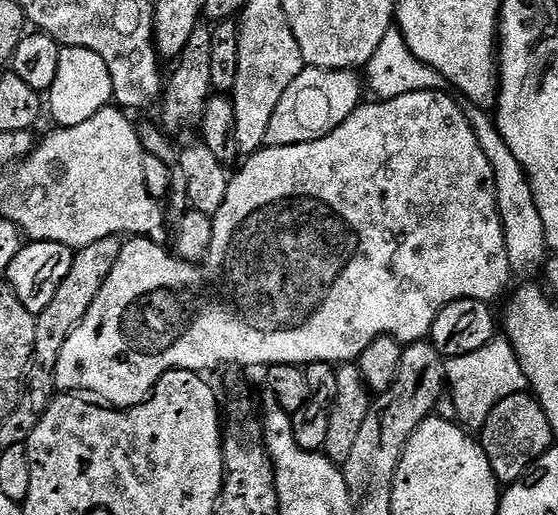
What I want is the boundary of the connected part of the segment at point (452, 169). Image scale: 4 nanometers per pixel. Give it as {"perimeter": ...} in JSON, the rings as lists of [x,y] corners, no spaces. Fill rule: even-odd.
{"perimeter":[[[447,90],[415,91],[414,93],[406,93],[406,97],[371,101],[372,103],[364,101],[361,102],[359,107],[354,109],[354,113],[350,113],[350,117],[346,117],[346,121],[342,121],[342,125],[338,125],[338,129],[326,133],[326,137],[322,137],[318,141],[310,141],[302,145],[286,145],[285,147],[265,146],[263,149],[249,154],[245,158],[248,160],[245,161],[244,168],[237,175],[235,172],[228,180],[226,201],[222,205],[222,209],[218,209],[218,213],[211,216],[213,239],[209,243],[207,255],[203,258],[202,265],[188,262],[185,259],[181,259],[171,250],[168,252],[166,248],[159,247],[155,243],[157,241],[155,238],[129,238],[124,244],[122,253],[118,253],[118,262],[115,263],[114,269],[110,269],[110,277],[106,277],[106,285],[102,285],[102,293],[98,293],[98,297],[94,297],[94,305],[90,305],[90,313],[86,313],[86,317],[80,322],[78,329],[74,329],[74,333],[70,333],[70,337],[66,337],[66,345],[62,345],[62,353],[58,357],[58,365],[56,366],[57,392],[83,393],[88,397],[99,397],[107,406],[123,409],[126,407],[136,407],[140,403],[146,402],[152,390],[155,389],[157,381],[168,371],[209,373],[208,371],[214,370],[215,367],[224,367],[227,363],[233,363],[236,366],[233,368],[236,369],[244,369],[240,367],[261,367],[261,369],[264,369],[274,363],[295,363],[297,365],[307,365],[309,363],[331,363],[333,365],[351,363],[359,360],[361,353],[366,349],[366,345],[370,345],[370,341],[374,341],[383,335],[392,335],[401,345],[427,340],[432,333],[434,317],[438,317],[438,313],[446,305],[450,305],[450,301],[458,301],[459,299],[493,301],[492,299],[498,298],[504,290],[507,292],[509,290],[508,278],[513,278],[514,272],[508,260],[506,237],[503,233],[503,223],[499,217],[498,201],[495,197],[495,168],[486,159],[486,153],[482,153],[482,145],[478,145],[478,137],[466,117],[464,107],[461,104],[456,104],[448,94]]]}

